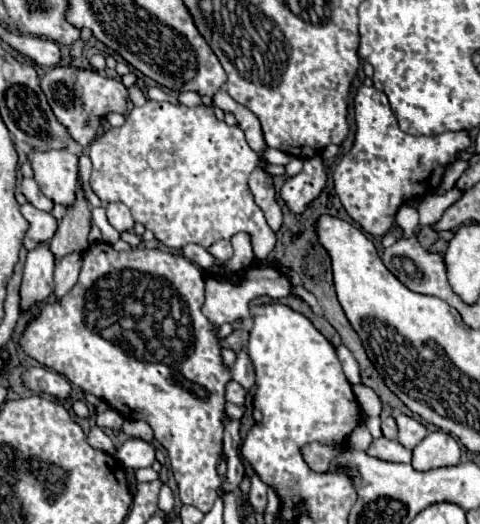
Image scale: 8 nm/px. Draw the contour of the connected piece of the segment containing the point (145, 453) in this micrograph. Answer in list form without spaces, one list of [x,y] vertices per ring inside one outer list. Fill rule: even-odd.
[[[129,438],[115,454],[115,458],[127,466],[127,468],[147,468],[147,466],[153,466],[155,462],[155,448],[141,440],[141,438]]]

